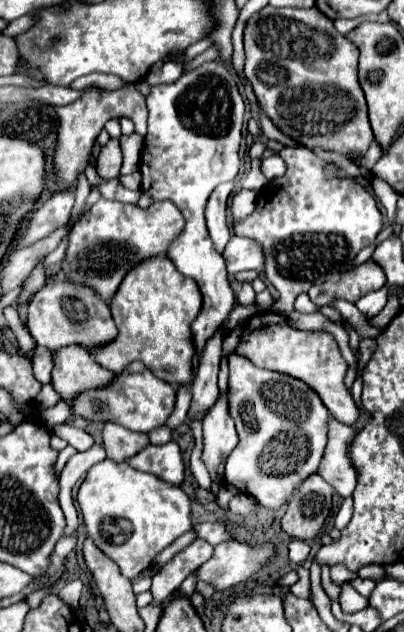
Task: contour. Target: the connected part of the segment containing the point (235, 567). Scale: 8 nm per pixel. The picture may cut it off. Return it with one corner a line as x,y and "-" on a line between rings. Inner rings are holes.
230,538
218,544
214,548
212,558
204,562
194,574
198,580
222,592
240,582
250,580
254,572
260,572
274,558
276,558
276,546
272,542
250,546

